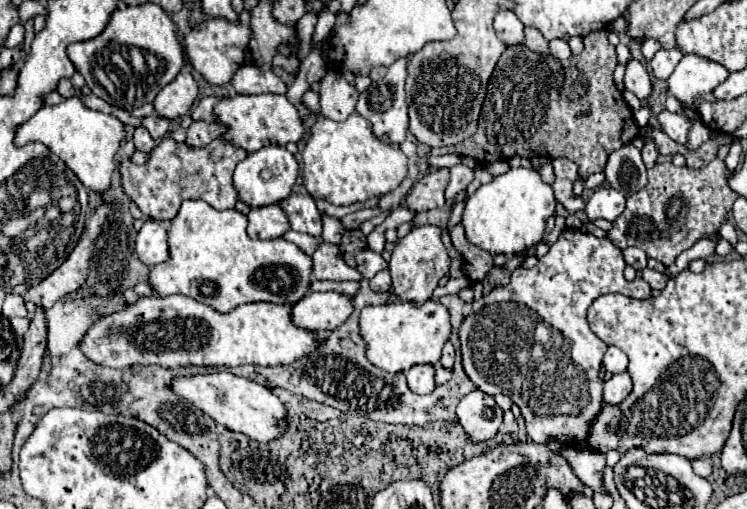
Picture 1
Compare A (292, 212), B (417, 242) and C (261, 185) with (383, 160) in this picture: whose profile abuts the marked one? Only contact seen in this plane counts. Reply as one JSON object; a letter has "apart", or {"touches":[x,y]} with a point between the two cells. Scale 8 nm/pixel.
{"A":{"touches":[310,196]},"B":"apart","C":{"touches":[299,166]}}

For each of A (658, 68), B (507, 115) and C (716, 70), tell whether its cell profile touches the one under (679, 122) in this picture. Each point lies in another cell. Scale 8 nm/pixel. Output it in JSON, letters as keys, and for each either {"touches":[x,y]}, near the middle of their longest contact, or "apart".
{"A":"apart","B":{"touches":[671,137]},"C":{"touches":[688,115]}}

